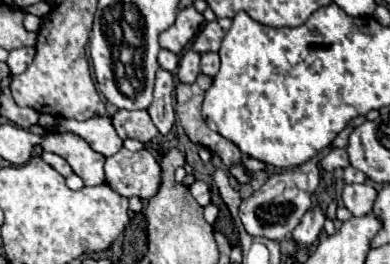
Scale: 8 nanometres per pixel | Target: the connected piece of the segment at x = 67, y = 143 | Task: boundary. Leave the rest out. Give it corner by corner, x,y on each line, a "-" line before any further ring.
46,133
38,137
38,145
44,151
52,151
68,161
84,185
102,185
104,177
104,155
96,153
82,137
74,133

